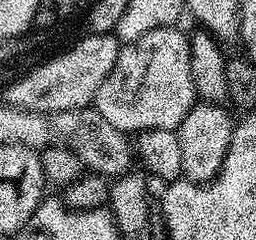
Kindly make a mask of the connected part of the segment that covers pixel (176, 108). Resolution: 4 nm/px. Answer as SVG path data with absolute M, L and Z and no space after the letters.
M171 26L169 28L157 28L149 30L142 37L136 38L130 43L123 43L118 49L118 57L116 58L116 66L112 66L112 70L108 74L108 78L104 78L104 82L100 86L100 90L94 96L92 107L94 111L99 112L107 122L112 122L112 126L116 126L116 130L127 134L137 134L144 130L177 130L180 122L184 122L184 118L188 114L188 110L194 107L196 103L196 93L192 86L192 58L190 57L190 42L187 33L181 32L181 27Z

